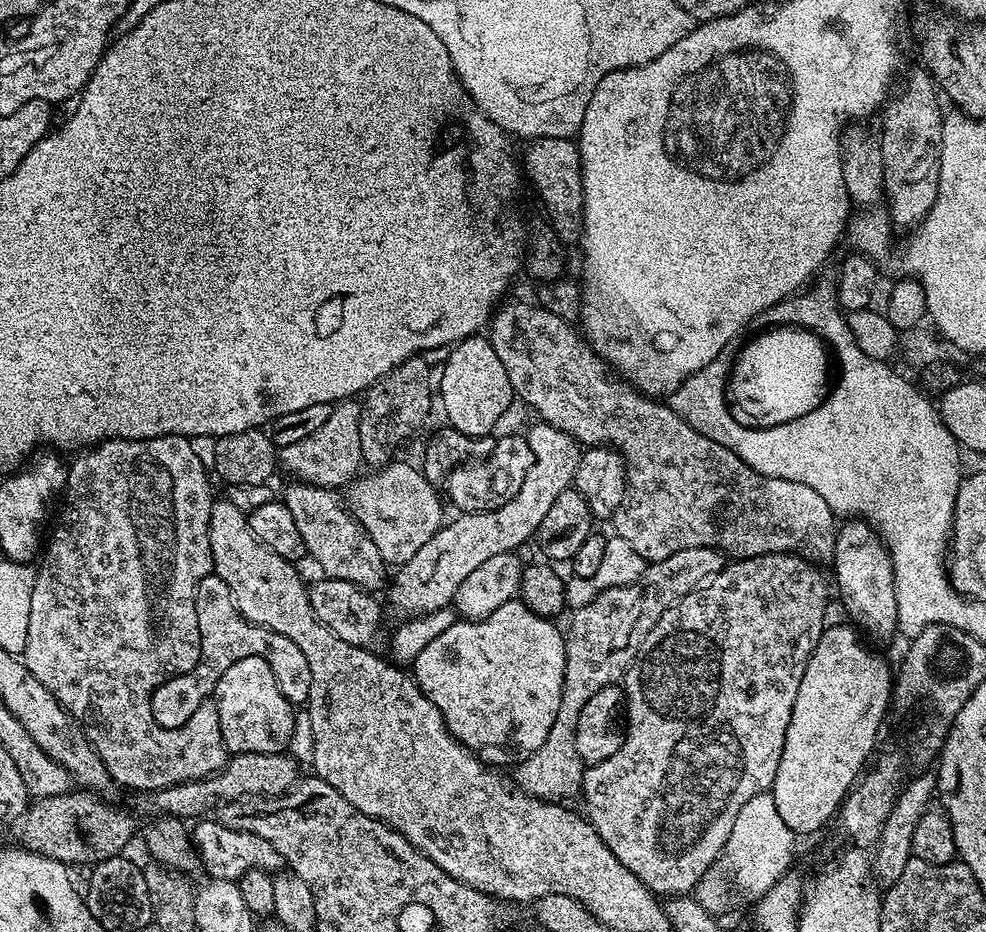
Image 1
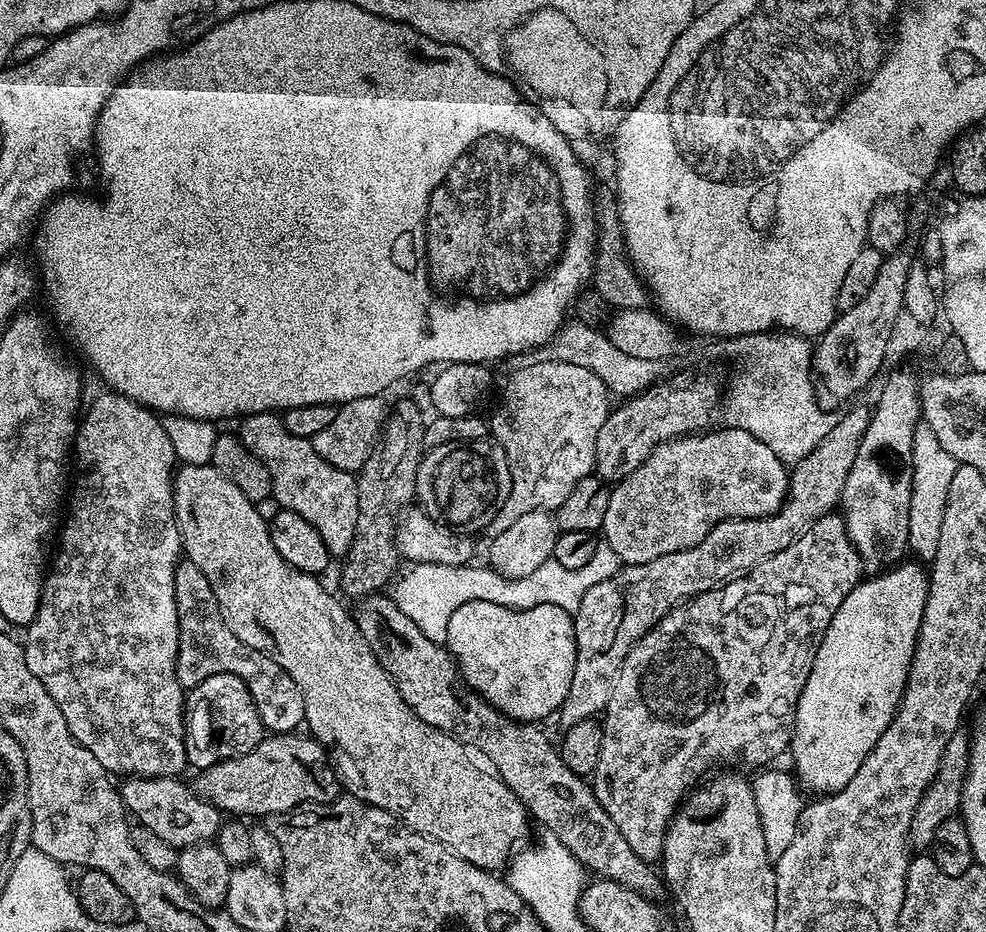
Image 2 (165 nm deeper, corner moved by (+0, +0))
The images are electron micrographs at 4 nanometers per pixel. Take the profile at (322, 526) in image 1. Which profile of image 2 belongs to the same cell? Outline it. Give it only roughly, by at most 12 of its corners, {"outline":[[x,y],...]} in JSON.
{"outline":[[275,412],[239,421],[281,509],[347,556],[356,476],[330,466]]}

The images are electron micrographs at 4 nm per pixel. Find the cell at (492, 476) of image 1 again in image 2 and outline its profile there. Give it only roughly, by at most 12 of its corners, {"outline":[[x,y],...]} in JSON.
{"outline":[[488,438],[427,449],[415,499],[433,520],[487,529],[511,492]]}

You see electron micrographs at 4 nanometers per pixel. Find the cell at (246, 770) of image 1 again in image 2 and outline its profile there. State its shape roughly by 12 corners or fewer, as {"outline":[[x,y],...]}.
{"outline":[[265,735],[190,787],[236,818],[329,804],[342,792],[311,735]]}

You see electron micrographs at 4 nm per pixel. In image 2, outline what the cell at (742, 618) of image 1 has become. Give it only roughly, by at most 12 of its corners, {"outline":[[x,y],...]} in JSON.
{"outline":[[844,517],[626,654],[590,777],[663,857],[715,764],[789,751],[862,579]]}

